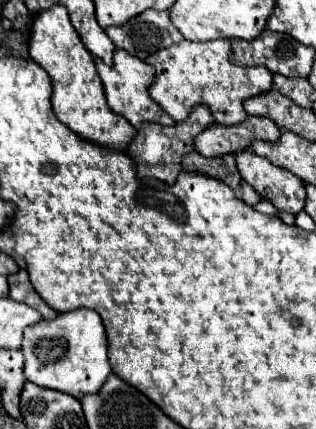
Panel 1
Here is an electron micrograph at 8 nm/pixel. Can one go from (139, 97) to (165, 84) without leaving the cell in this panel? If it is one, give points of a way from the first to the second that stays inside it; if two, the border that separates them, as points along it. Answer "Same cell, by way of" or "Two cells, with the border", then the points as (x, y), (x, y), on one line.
Two cells, with the border (145, 60), (145, 62), (153, 65), (156, 70), (155, 83), (149, 90), (150, 95), (175, 122)

